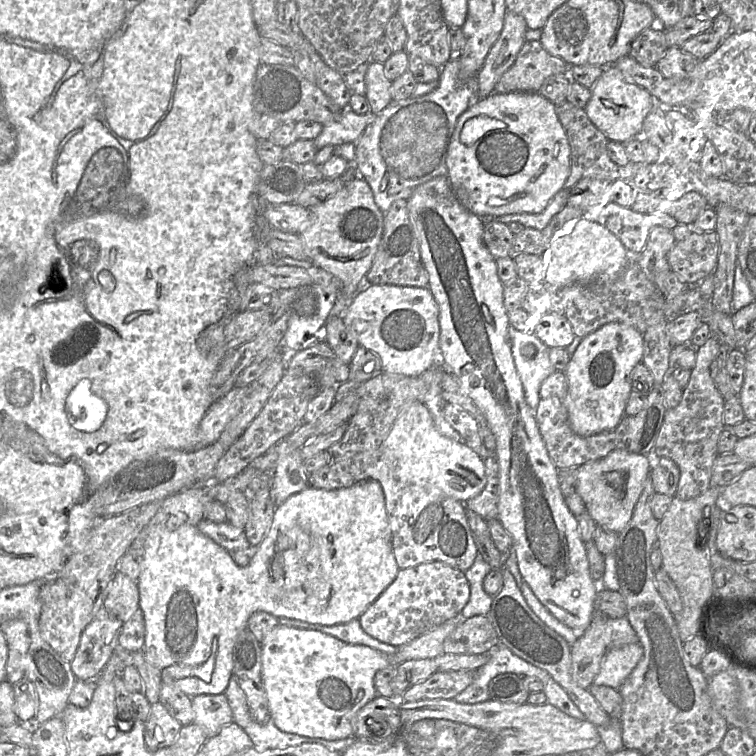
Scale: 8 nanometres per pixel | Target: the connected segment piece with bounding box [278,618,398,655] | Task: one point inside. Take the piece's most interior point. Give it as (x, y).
(351, 632)

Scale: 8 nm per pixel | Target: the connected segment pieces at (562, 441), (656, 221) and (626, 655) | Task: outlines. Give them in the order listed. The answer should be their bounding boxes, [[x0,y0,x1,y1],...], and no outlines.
[[535,371,616,469],[596,203,677,255],[593,643,643,689]]

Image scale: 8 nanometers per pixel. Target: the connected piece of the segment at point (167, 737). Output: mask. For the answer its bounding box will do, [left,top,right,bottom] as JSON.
[144,702,182,752]

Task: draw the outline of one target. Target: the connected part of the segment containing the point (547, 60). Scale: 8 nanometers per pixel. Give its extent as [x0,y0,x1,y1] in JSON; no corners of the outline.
[495,41,570,92]

